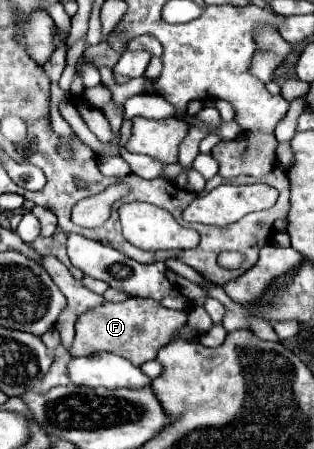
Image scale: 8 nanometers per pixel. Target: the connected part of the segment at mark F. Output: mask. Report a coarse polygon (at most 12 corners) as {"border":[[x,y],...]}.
{"border":[[153,299],[103,303],[75,323],[71,351],[155,359],[187,311]]}

